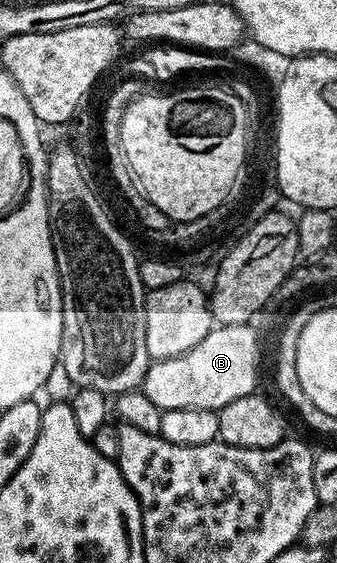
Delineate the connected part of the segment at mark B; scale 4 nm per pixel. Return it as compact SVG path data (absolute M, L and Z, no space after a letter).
M239 322L233 326L217 325L194 348L173 358L157 358L151 363L142 383L146 396L162 411L190 408L191 410L214 410L219 412L230 400L253 393L256 387L256 373L260 370L260 338L252 324Z

